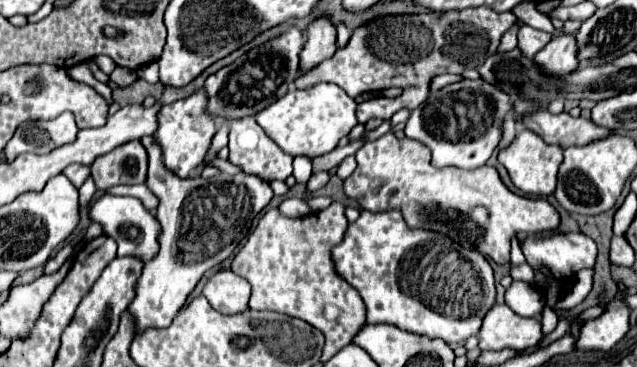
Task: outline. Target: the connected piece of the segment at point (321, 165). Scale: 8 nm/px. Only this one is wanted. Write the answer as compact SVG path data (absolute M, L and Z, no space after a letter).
M361 140L349 142L344 147L336 147L332 152L312 159L313 173L330 170L338 166L347 156L355 155L358 149L364 145Z

